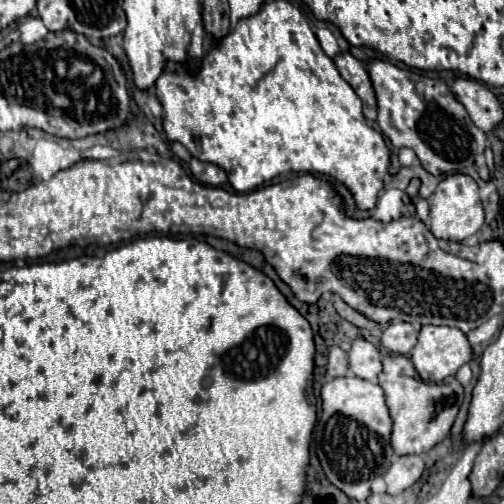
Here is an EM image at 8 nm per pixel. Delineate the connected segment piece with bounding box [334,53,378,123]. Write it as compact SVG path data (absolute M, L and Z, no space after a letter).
M342 53L334 59L340 75L352 85L352 89L358 93L358 97L364 103L364 117L372 123L378 115L378 103L376 103L376 93L370 81L370 75L366 71L366 65L352 57L350 53Z

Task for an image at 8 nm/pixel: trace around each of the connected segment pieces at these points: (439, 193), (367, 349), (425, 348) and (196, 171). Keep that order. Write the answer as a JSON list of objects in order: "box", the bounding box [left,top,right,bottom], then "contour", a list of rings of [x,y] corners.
[{"box":[430,175,484,241],"contour":[[[452,175],[438,183],[436,193],[430,205],[430,231],[436,239],[444,241],[462,241],[480,231],[484,225],[482,201],[478,197],[478,185],[468,175]]]},{"box":[348,339,382,383],"contour":[[[356,339],[352,343],[350,353],[348,353],[348,365],[356,377],[374,383],[376,375],[382,369],[380,351],[372,343],[368,343],[366,339]]]},{"box":[410,325,472,381],"contour":[[[424,325],[416,347],[410,353],[418,375],[424,381],[442,381],[472,359],[472,347],[460,329]]]},{"box":[190,159,226,185],"contour":[[[192,159],[190,161],[190,171],[192,175],[204,183],[204,185],[222,185],[226,183],[226,173],[218,167],[218,165],[212,165],[212,163],[202,163],[198,159]]]}]

